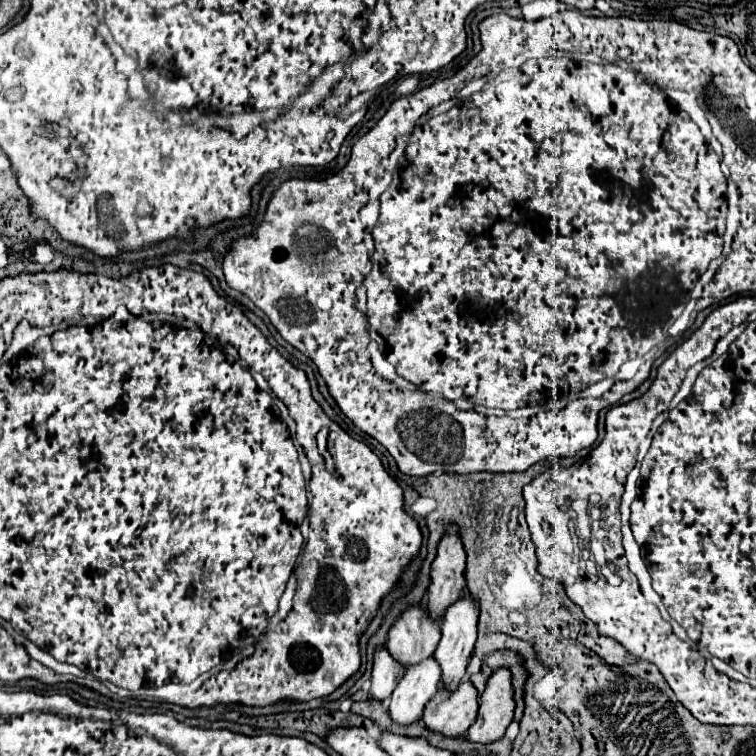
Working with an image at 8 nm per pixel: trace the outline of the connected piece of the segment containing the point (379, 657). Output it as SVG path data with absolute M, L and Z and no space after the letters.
M379 649L375 653L375 665L373 665L373 677L371 677L371 689L369 697L373 701L385 701L391 697L393 689L401 681L405 669L401 663L395 663L391 659L391 653L387 649Z

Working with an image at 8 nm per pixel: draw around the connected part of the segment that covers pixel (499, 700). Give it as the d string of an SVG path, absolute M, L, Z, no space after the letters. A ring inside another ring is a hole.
M499 669L489 677L481 701L479 719L471 725L467 739L471 743L487 745L501 739L513 721L515 701L509 669Z

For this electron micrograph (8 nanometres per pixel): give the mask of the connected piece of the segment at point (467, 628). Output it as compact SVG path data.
M465 593L463 601L457 601L447 609L445 619L441 623L441 641L435 651L435 661L441 665L441 683L447 691L455 691L465 677L465 669L477 639L477 611L477 603L471 599L469 593Z

